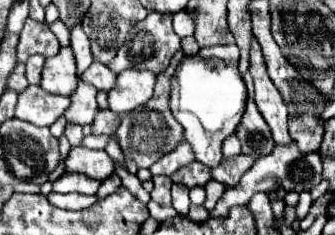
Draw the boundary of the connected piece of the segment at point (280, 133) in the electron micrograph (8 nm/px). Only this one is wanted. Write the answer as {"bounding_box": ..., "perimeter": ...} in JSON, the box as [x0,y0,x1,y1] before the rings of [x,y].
{"bounding_box":[249,41,293,145],"perimeter":[[[253,41],[253,45],[251,45],[251,67],[249,67],[249,71],[251,71],[253,81],[255,81],[257,109],[265,117],[265,121],[271,129],[273,141],[277,145],[293,143],[293,139],[287,131],[287,117],[289,117],[287,105],[285,105],[279,89],[273,85],[273,81],[267,75],[265,61],[263,61],[263,55],[261,55],[261,47],[259,47],[257,41]]]}

